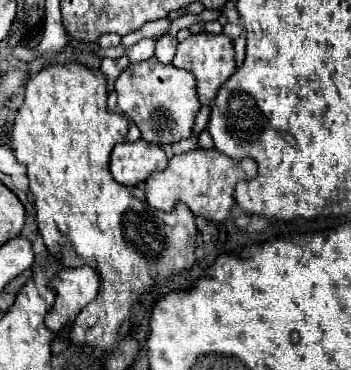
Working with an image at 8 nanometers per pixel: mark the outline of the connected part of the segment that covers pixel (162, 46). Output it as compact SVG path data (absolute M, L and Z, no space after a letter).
M166 34L166 36L158 38L158 40L156 40L156 52L154 52L154 58L156 58L158 62L162 62L162 64L170 64L172 58L174 58L174 54L176 54L176 44L178 44L176 36Z

